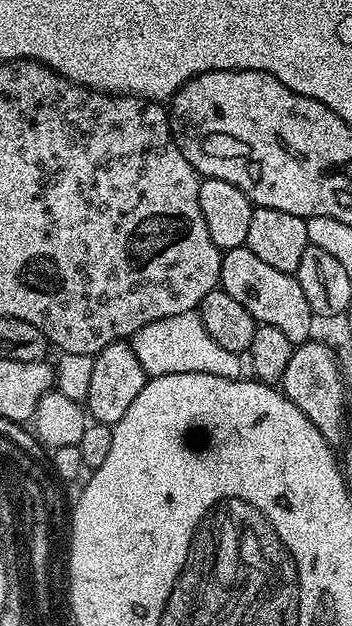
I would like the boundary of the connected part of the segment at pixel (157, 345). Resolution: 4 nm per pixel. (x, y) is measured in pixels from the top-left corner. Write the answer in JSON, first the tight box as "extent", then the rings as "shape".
{"extent":[129,311,245,379],"shape":[[[195,311],[157,319],[145,327],[141,327],[141,331],[132,335],[129,338],[129,344],[148,378],[161,375],[204,373],[205,375],[239,379],[245,373],[244,358],[233,351],[225,351],[225,347],[218,345],[213,340],[213,335],[209,335],[209,331],[205,331],[205,323],[201,323],[199,314]]]}

